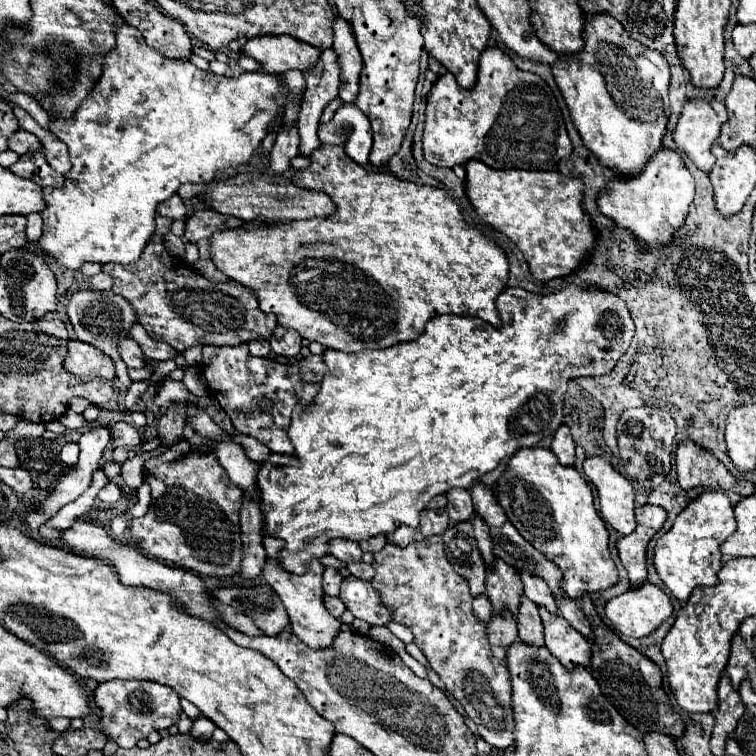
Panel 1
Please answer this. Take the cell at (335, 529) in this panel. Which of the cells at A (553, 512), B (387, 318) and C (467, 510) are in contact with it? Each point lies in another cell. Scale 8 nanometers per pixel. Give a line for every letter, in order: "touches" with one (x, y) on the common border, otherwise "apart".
A: touches (522, 447)
B: touches (427, 322)
C: touches (457, 487)

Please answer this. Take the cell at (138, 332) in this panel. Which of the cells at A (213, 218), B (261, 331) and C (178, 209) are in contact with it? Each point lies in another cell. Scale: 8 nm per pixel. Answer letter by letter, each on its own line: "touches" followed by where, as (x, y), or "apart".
A: apart
B: touches (156, 338)
C: apart

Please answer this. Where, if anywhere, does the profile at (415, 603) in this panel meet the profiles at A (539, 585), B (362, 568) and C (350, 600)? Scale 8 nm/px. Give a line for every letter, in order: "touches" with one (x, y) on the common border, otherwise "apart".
A: apart
B: touches (374, 572)
C: touches (381, 599)

